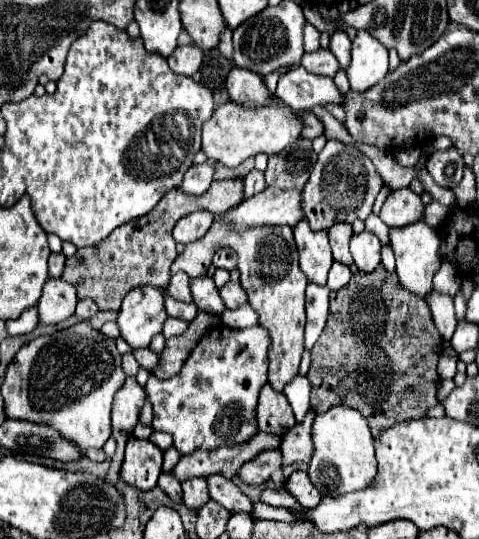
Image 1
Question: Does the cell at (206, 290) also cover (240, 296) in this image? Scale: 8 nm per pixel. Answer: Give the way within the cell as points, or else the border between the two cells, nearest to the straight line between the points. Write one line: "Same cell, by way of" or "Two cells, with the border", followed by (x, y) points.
Two cells, with the border (219, 288), (218, 291), (221, 300), (224, 302), (224, 305), (227, 308)

